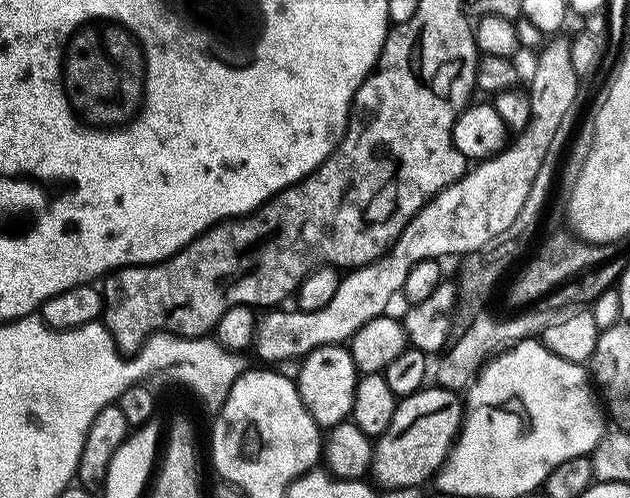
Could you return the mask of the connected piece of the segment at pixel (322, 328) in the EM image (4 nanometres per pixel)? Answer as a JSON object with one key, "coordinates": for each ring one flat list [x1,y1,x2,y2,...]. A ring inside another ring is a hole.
{"coordinates":[[560,35,549,41,540,49,545,48,536,61,532,86,526,89,530,103,530,123,526,123,523,131,515,136,516,142,512,147,510,145,502,149,487,161,473,164,460,180,429,199,416,212,414,219,410,219,402,235,385,256,341,276,338,291,334,291,334,299,330,299,322,311,283,313,283,308,276,307,265,312,268,314,257,320,256,334,250,344,264,360,262,362,303,359,307,353,323,345,347,342,361,327,370,323,370,319,385,316,389,312,388,304,403,290,406,275,410,275,410,267,414,267,414,263,425,259,456,257,459,253,476,255,501,239,503,232,514,223,525,206,538,171,550,152,554,135,566,111,575,105,575,97,582,89,581,78,576,76,570,63,569,38]]}

